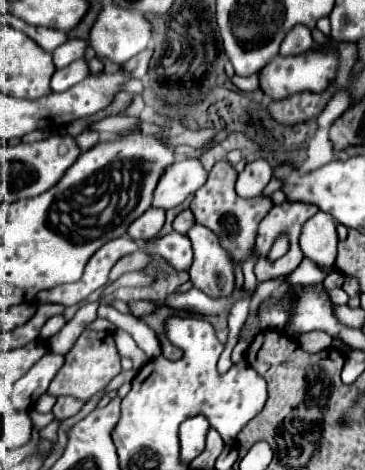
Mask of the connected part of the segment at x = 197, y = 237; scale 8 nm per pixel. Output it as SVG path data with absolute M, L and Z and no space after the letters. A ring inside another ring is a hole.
M195 224L187 238L193 246L193 264L189 268L193 286L211 298L229 298L235 288L233 262L219 246L217 236L209 228Z

